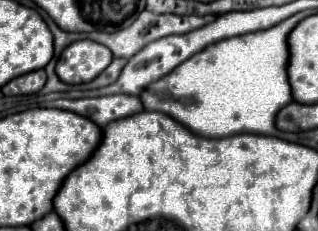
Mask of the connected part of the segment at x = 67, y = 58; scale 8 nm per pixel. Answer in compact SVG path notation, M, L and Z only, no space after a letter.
M74 41L62 51L56 63L56 75L68 85L88 83L96 79L112 63L112 59L112 51L96 41Z

